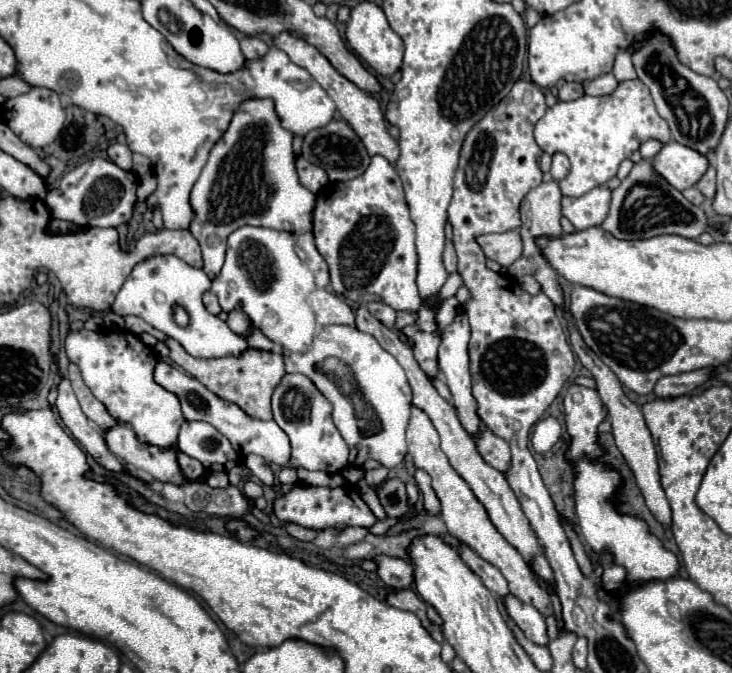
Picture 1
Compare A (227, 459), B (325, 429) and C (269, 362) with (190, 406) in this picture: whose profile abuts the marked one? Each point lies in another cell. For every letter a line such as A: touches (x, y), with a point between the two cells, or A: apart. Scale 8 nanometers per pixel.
A: touches (220, 433)
B: touches (287, 438)
C: touches (218, 395)

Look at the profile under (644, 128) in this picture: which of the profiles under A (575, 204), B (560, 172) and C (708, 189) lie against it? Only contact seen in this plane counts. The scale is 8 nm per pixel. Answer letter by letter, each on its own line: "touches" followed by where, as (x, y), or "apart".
A: touches (586, 192)
B: touches (569, 163)
C: apart

